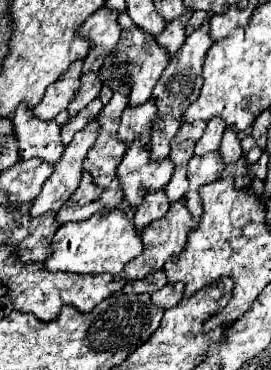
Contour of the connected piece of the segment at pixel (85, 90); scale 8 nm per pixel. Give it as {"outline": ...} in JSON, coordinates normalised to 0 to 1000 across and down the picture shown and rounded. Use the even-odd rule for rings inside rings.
{"outline":[[[317,195],[310,205],[303,205],[303,238],[288,243],[288,254],[280,254],[280,276],[266,276],[258,286],[251,286],[251,324],[273,324],[273,314],[325,281],[325,276],[339,276],[354,259],[362,259],[362,249],[369,249],[369,238],[376,238],[376,227],[369,227],[369,205],[362,205],[362,195]]]}

